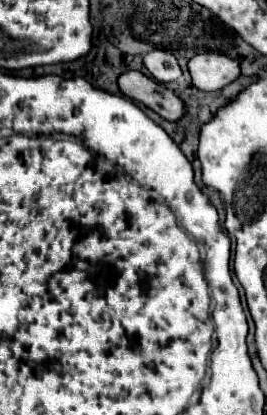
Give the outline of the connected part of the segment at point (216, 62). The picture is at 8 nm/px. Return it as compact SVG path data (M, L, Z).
M201 53L189 61L189 73L197 89L219 91L241 75L241 65L221 53Z

